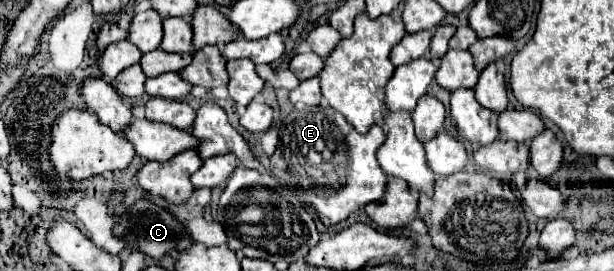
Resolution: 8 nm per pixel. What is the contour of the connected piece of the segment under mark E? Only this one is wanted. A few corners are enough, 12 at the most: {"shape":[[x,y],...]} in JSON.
{"shape":[[333,108],[299,110],[269,158],[285,188],[319,188],[335,226],[383,198],[375,152]]}

